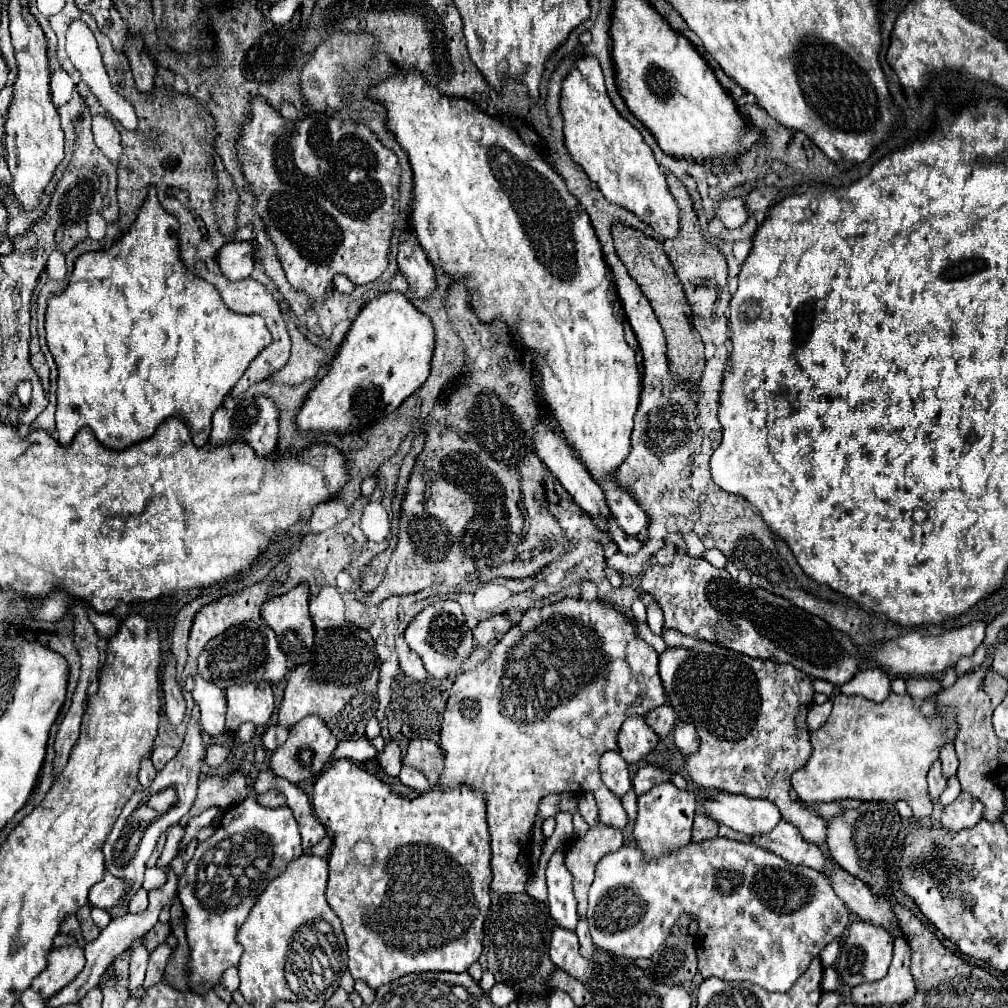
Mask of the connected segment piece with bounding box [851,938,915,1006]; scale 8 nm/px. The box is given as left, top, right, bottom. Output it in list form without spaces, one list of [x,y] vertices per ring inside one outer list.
[[[905,938],[895,940],[893,962],[883,980],[859,984],[853,988],[853,1002],[861,1006],[903,1004],[915,996],[915,982],[909,972],[909,944]]]

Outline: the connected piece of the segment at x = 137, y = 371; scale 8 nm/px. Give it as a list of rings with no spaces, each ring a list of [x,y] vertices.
[[[151,188],[147,194],[145,204],[139,208],[135,222],[131,224],[131,228],[107,250],[97,250],[97,252],[85,252],[75,260],[75,268],[71,272],[69,284],[61,294],[53,294],[47,298],[47,310],[45,310],[45,330],[47,330],[47,346],[49,352],[53,354],[53,360],[57,364],[59,370],[59,388],[57,388],[57,434],[59,434],[59,442],[61,444],[69,444],[73,440],[73,436],[77,434],[77,430],[81,430],[83,426],[89,426],[97,440],[111,450],[123,450],[125,446],[133,446],[145,438],[149,438],[157,426],[167,420],[169,416],[181,416],[185,420],[185,424],[189,426],[191,434],[193,434],[193,442],[197,446],[203,446],[209,440],[211,434],[211,416],[213,412],[223,404],[225,394],[231,392],[231,388],[237,384],[237,380],[243,376],[243,372],[247,370],[249,362],[265,348],[265,344],[271,342],[271,334],[265,326],[263,316],[253,316],[253,314],[237,314],[231,312],[225,302],[221,300],[217,288],[209,282],[205,282],[203,278],[195,276],[185,264],[181,264],[181,254],[179,254],[179,222],[175,218],[175,214],[167,212],[159,200],[157,200],[157,190]]]

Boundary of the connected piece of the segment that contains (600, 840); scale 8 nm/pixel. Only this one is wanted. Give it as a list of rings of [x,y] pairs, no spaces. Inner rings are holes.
[[[599,824],[589,828],[585,836],[575,838],[565,852],[565,866],[573,876],[573,894],[577,900],[579,916],[587,910],[587,890],[593,882],[597,862],[623,846],[623,834],[619,828]]]

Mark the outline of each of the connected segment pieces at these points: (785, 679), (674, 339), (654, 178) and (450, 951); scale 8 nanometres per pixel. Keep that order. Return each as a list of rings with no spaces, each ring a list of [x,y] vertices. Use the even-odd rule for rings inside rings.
[[[695,642],[693,648],[667,648],[659,656],[659,672],[667,692],[669,704],[677,714],[685,714],[701,738],[701,748],[697,754],[685,758],[685,768],[691,780],[699,786],[725,790],[735,794],[747,794],[751,798],[765,798],[777,804],[781,816],[799,828],[807,842],[827,846],[827,818],[819,812],[793,802],[789,798],[791,774],[807,764],[811,758],[811,740],[807,726],[807,712],[813,704],[813,684],[811,678],[791,664],[777,664],[771,660],[749,658],[745,654],[721,648],[711,642]]]
[[[617,220],[613,222],[611,228],[613,228],[611,234],[615,240],[617,256],[621,258],[621,262],[629,270],[629,276],[639,284],[639,288],[643,290],[643,294],[651,302],[651,308],[653,308],[653,312],[655,312],[655,316],[657,316],[657,320],[665,332],[669,372],[673,372],[679,380],[691,382],[693,388],[697,388],[697,380],[701,378],[703,366],[705,366],[703,342],[701,342],[701,336],[697,334],[697,330],[693,328],[691,308],[685,300],[681,282],[677,280],[677,274],[675,274],[671,262],[667,260],[667,256],[663,252],[663,246],[657,244],[655,238],[649,238],[643,232],[629,228]]]
[[[595,56],[577,58],[577,64],[563,78],[559,106],[563,116],[565,148],[569,156],[583,166],[589,180],[603,192],[603,196],[609,202],[621,204],[635,212],[657,234],[675,236],[679,228],[677,202],[673,200],[665,176],[641,132],[631,126],[611,104],[603,72]]]
[[[335,760],[315,782],[313,808],[321,824],[333,832],[327,902],[343,922],[351,976],[377,990],[411,972],[467,972],[467,968],[481,956],[483,924],[491,902],[491,846],[485,820],[485,796],[475,788],[457,786],[449,790],[433,788],[431,792],[409,800],[393,794],[385,782],[353,766],[349,760]],[[397,818],[401,820],[399,856],[395,842]],[[359,840],[371,840],[375,848],[375,860],[369,868],[361,866],[355,858],[353,848]]]

